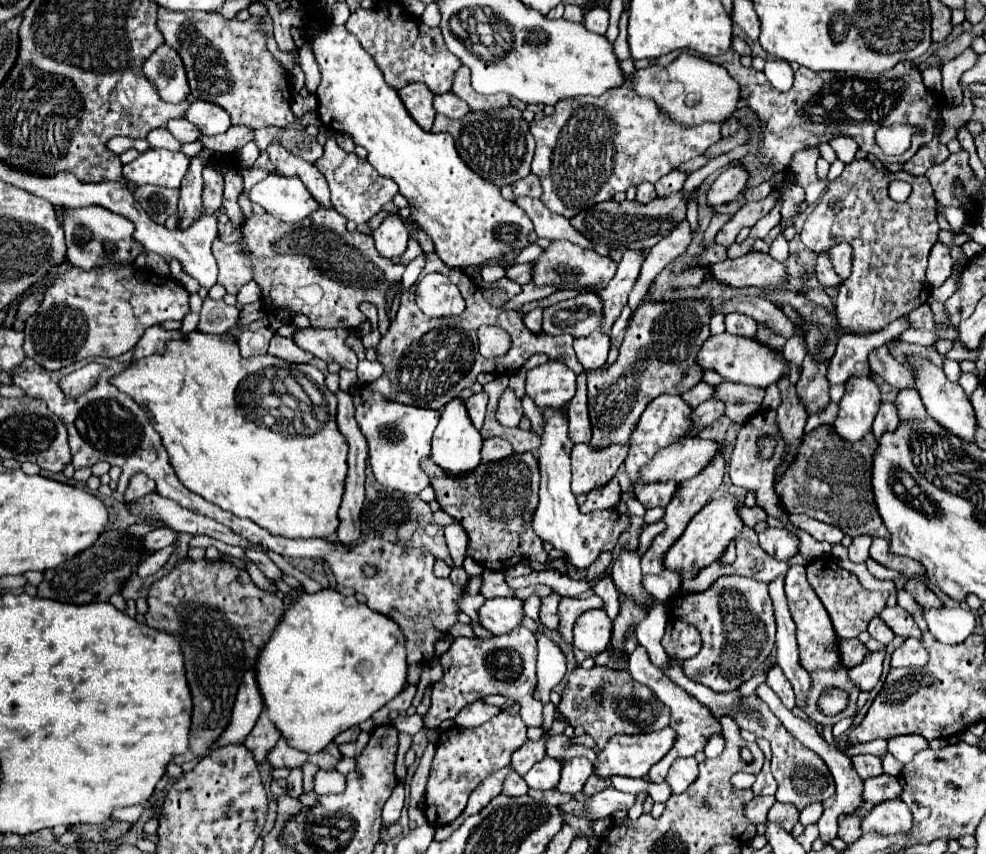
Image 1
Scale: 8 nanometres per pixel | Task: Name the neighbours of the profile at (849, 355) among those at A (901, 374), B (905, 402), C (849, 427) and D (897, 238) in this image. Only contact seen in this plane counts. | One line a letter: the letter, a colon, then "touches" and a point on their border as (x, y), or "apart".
A: touches (870, 352)
B: apart
C: touches (856, 376)
D: touches (874, 331)

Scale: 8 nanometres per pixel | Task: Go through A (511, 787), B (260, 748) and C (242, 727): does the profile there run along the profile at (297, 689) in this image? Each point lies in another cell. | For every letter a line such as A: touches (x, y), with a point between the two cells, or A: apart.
A: apart
B: touches (272, 722)
C: touches (258, 687)

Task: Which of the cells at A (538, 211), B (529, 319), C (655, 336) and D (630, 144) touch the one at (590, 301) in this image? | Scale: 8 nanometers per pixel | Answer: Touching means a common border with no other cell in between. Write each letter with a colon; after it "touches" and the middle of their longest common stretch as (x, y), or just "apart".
A: apart
B: touches (541, 320)
C: apart
D: apart

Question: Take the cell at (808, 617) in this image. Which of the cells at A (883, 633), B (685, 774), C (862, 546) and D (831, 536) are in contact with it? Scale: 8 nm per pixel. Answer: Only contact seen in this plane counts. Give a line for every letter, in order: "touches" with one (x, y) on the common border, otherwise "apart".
A: apart
B: apart
C: apart
D: apart

